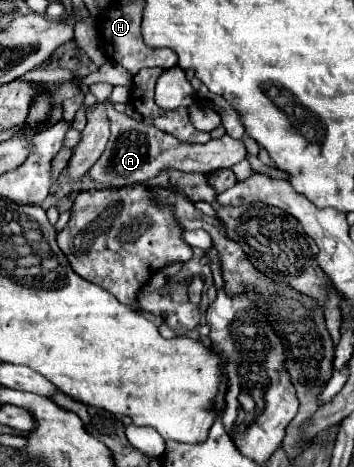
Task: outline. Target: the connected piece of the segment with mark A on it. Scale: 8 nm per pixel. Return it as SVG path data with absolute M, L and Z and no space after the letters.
M109 98L105 100L105 110L111 124L111 138L101 158L89 170L89 178L95 188L123 188L133 184L145 184L151 178L159 176L163 170L209 174L219 168L231 168L247 156L243 142L233 140L227 134L221 140L209 140L209 144L185 144L155 126L147 126L139 120L129 118L127 114L119 114Z

